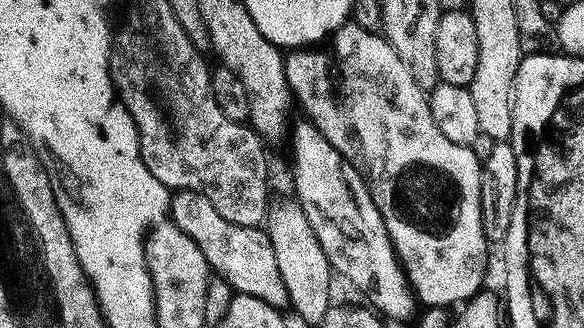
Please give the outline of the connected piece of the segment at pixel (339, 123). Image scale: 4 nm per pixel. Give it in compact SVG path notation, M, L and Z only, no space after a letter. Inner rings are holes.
M348 22L334 33L334 40L335 49L332 52L291 50L286 53L287 81L294 99L315 123L319 131L316 133L321 134L322 139L328 140L354 168L363 173L416 301L420 305L425 304L423 306L428 309L451 310L455 308L454 304L466 305L484 287L483 271L487 268L487 260L483 257L489 248L484 232L484 165L474 156L471 148L449 142L449 138L437 130L428 93L417 86L417 80L405 62L397 58L397 50L393 50L386 36ZM443 188L451 191L452 208L447 220L443 220L441 209L431 205L431 192L439 196Z

